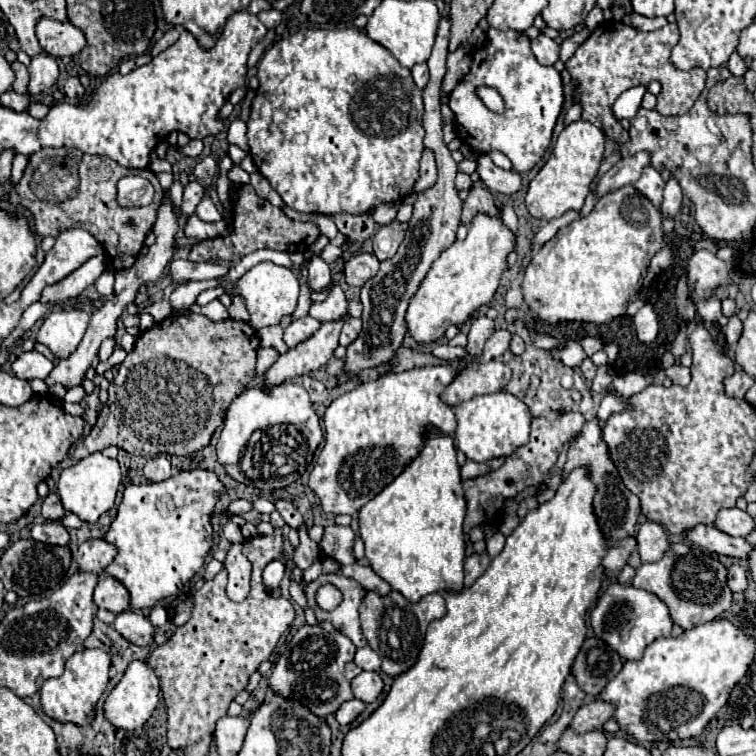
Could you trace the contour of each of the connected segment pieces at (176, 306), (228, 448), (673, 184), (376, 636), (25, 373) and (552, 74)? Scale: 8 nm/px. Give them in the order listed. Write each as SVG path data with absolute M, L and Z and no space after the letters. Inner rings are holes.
M204 280L204 282L184 282L184 284L178 284L170 296L168 296L168 302L172 306L172 310L180 312L180 310L188 310L194 302L196 302L196 296L208 288L216 288L216 286L224 286L224 288L232 288L234 282L220 282L220 280Z
M286 380L270 390L246 388L230 402L216 452L218 462L234 480L260 490L276 490L286 488L306 472L320 440L320 418L306 388Z
M670 176L670 180L666 182L664 188L664 202L662 202L662 214L664 216L676 216L682 208L682 190L678 180L674 180L674 176Z
M366 590L362 606L360 606L360 624L362 634L368 640L368 646L382 658L382 672L390 676L398 676L406 672L418 658L424 642L424 634L428 624L434 618L442 618L446 614L444 596L434 592L418 602L408 602L400 592L392 590L386 596Z
M36 350L22 352L12 362L12 374L22 378L22 380L34 380L34 378L44 380L50 374L52 368L54 368L54 364L46 356L42 356L40 352L36 352Z
M488 30L488 46L476 52L470 72L450 94L450 110L454 112L456 134L468 148L486 154L492 150L504 152L516 172L528 172L540 162L552 140L554 124L560 116L564 92L562 78L554 66L540 66L530 50L530 40L522 32ZM478 86L498 90L506 104L504 114L494 114L476 96Z

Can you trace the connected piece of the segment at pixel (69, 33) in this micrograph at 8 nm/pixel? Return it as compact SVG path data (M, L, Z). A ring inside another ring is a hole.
M40 18L36 24L36 38L40 46L54 58L74 56L86 46L84 34L70 22Z

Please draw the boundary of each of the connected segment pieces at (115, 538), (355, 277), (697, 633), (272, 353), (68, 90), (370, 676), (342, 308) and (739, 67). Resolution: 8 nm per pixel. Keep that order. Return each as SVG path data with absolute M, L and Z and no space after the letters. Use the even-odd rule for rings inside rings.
M202 468L180 470L164 482L124 486L118 514L106 534L106 542L118 548L114 562L106 568L106 574L118 578L128 588L132 598L130 600L132 610L148 610L162 598L178 596L178 592L186 586L186 582L190 582L190 578L202 568L206 554L214 546L214 540L212 540L214 530L210 524L210 518L224 490L226 486L218 480L218 476L212 470L202 470Z
M362 250L354 258L350 258L344 266L344 276L350 286L362 286L362 282L370 280L378 272L380 260L376 258L374 252Z
M716 618L682 632L678 638L656 638L650 642L640 660L624 662L622 670L606 684L596 700L614 706L612 718L620 724L620 730L630 734L636 742L668 740L670 732L686 740L702 734L708 722L726 704L732 688L746 674L752 658L754 638L746 638L742 630L724 618Z
M268 346L268 348L260 348L258 350L258 364L256 364L256 372L258 372L258 376L260 374L264 374L276 360L278 360L278 350L276 348L272 348L272 346Z
M68 78L66 84L64 84L64 94L66 94L68 100L76 100L78 96L82 96L84 88L82 88L80 80L78 78Z
M360 672L354 680L352 680L352 690L354 690L354 698L362 700L362 702L374 702L380 692L384 688L384 682L380 678L378 672Z
M334 284L324 302L312 304L310 316L320 322L328 322L330 318L340 318L342 314L346 314L346 308L348 308L348 302L346 302L344 290L340 288L340 284Z
M734 52L734 54L730 56L730 60L728 60L728 70L730 70L732 76L744 76L744 72L746 72L746 62L740 58L738 52Z

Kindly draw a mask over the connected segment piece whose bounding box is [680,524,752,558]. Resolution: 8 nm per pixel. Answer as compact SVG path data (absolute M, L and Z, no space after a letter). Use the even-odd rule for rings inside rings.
M696 524L694 528L684 530L682 540L688 538L688 542L706 548L708 552L714 554L724 554L724 556L732 556L732 558L746 558L746 554L750 552L750 544L744 538L734 538L728 534L722 534L716 526L706 526L706 524Z

